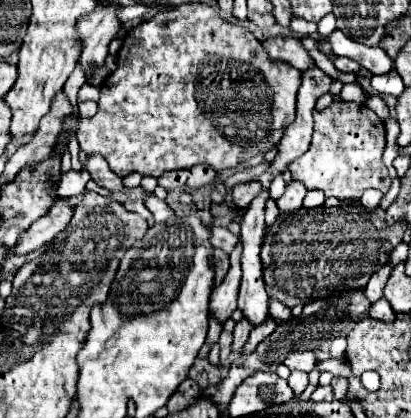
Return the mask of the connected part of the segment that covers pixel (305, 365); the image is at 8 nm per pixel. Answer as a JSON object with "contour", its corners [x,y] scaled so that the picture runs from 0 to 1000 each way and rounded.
{"contour":[[[725,840],[725,844],[706,844],[691,859],[691,873],[701,873],[706,883],[725,883],[725,888],[759,888],[769,873],[769,854],[759,840]]]}

